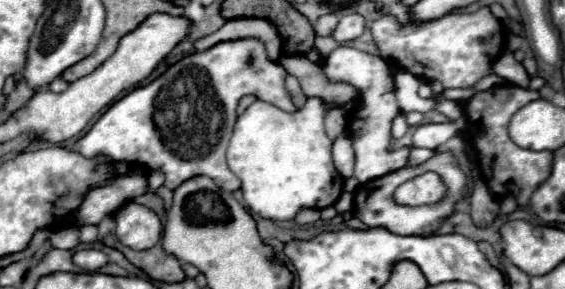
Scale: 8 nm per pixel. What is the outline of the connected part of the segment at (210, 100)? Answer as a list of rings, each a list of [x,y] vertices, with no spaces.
[[[235,40],[215,44],[215,48],[209,48],[207,52],[195,52],[183,58],[151,84],[137,88],[119,102],[115,102],[93,124],[93,128],[75,142],[73,150],[83,154],[85,158],[105,154],[113,162],[125,160],[147,166],[149,170],[161,168],[165,172],[165,186],[171,190],[181,186],[185,180],[201,174],[215,180],[215,184],[219,184],[219,188],[227,192],[239,190],[241,180],[229,170],[225,162],[225,150],[237,118],[237,104],[243,96],[257,96],[259,100],[265,100],[285,112],[295,112],[295,104],[285,90],[285,76],[287,72],[283,72],[281,64],[271,62],[267,60],[267,56],[263,56],[263,44],[259,44],[259,40]]]

